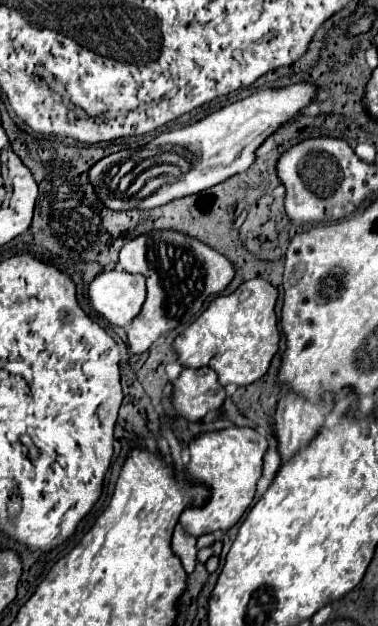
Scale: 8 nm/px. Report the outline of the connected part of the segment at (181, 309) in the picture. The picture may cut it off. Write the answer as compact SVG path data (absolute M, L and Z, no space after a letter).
M150 231L150 235L142 235L138 239L132 239L130 243L126 243L120 249L120 265L124 267L126 273L140 273L146 277L146 301L142 305L142 311L132 319L132 323L126 327L126 337L128 337L128 349L130 353L144 353L154 341L158 341L162 335L166 335L168 331L176 329L178 325L186 325L190 323L202 309L202 305L218 295L234 277L232 271L232 263L220 255L218 251L214 251L212 247L186 237L182 233L176 231Z

